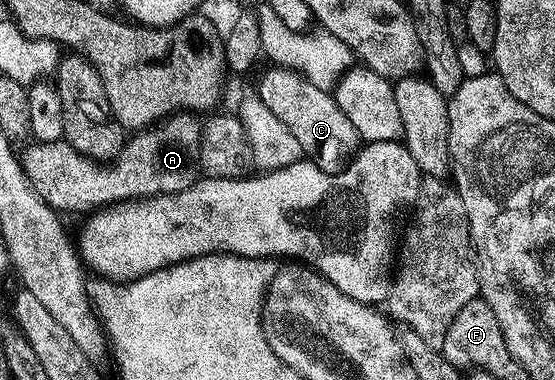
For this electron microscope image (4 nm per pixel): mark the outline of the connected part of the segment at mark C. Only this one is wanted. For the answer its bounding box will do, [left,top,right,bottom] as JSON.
[259,67,359,174]

